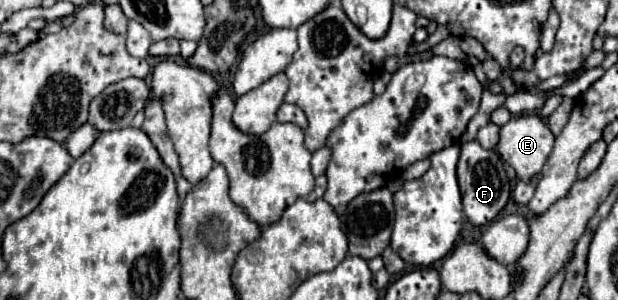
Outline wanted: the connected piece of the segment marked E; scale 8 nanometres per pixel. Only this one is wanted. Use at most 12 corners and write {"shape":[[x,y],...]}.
{"shape":[[511,116],[497,152],[531,182],[555,136],[537,116]]}

